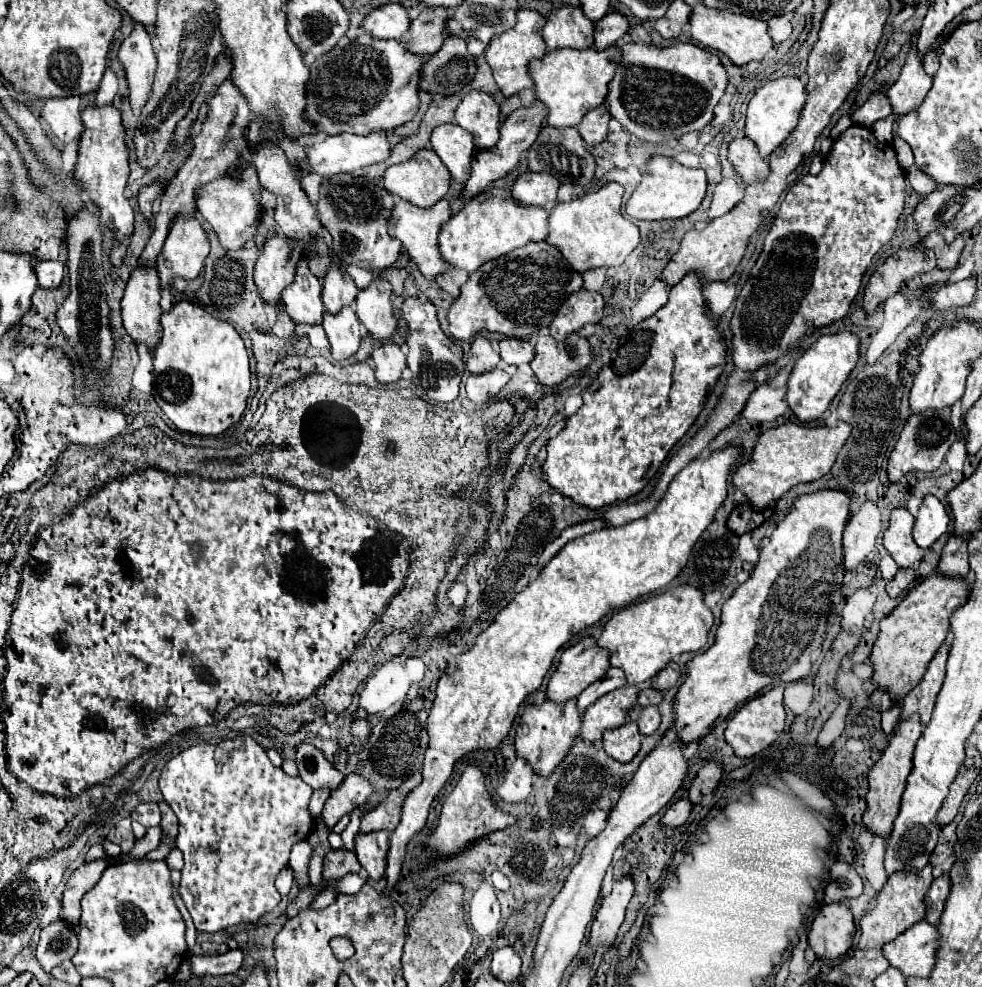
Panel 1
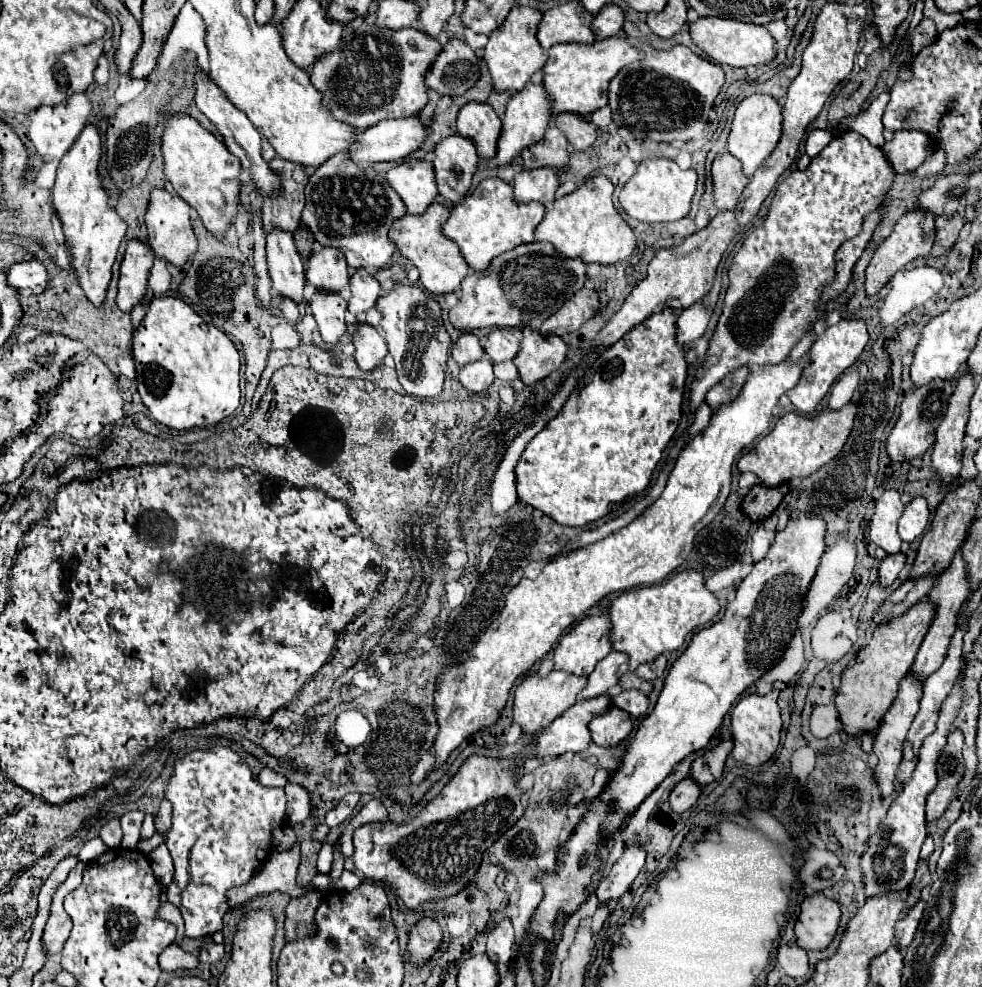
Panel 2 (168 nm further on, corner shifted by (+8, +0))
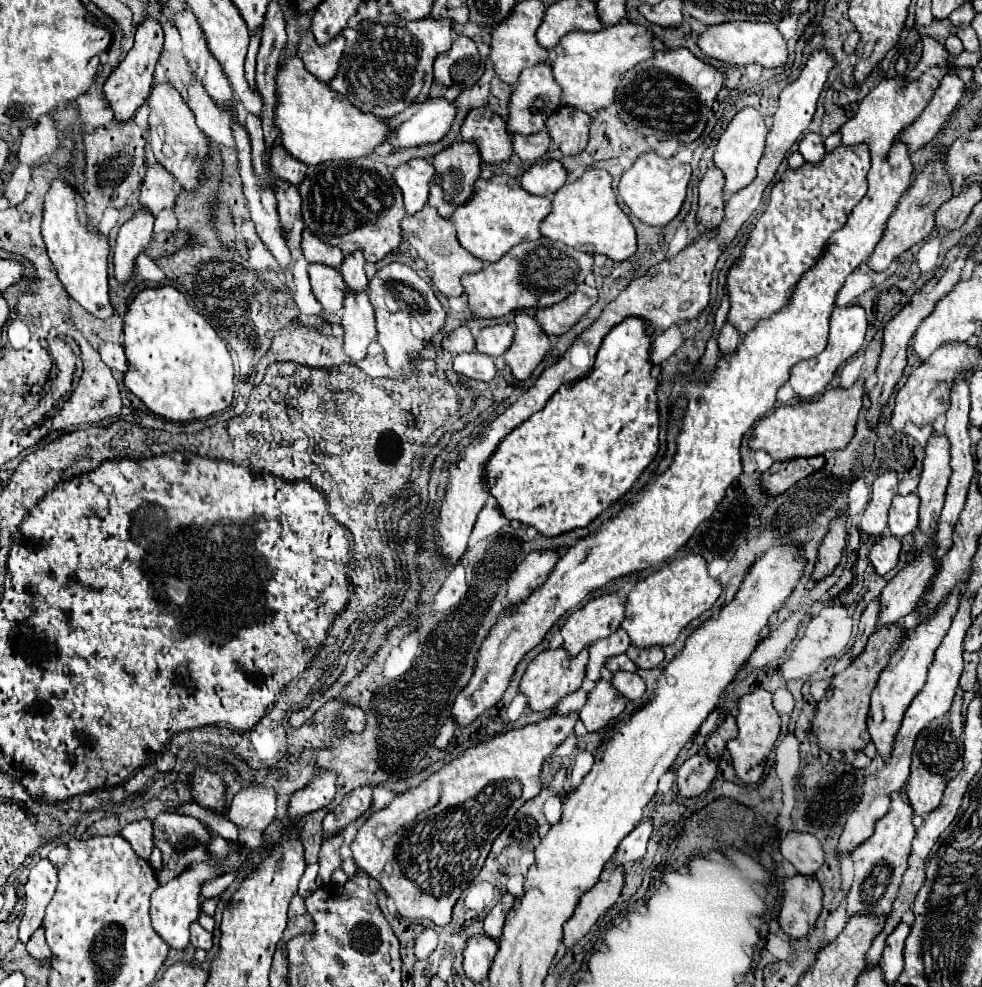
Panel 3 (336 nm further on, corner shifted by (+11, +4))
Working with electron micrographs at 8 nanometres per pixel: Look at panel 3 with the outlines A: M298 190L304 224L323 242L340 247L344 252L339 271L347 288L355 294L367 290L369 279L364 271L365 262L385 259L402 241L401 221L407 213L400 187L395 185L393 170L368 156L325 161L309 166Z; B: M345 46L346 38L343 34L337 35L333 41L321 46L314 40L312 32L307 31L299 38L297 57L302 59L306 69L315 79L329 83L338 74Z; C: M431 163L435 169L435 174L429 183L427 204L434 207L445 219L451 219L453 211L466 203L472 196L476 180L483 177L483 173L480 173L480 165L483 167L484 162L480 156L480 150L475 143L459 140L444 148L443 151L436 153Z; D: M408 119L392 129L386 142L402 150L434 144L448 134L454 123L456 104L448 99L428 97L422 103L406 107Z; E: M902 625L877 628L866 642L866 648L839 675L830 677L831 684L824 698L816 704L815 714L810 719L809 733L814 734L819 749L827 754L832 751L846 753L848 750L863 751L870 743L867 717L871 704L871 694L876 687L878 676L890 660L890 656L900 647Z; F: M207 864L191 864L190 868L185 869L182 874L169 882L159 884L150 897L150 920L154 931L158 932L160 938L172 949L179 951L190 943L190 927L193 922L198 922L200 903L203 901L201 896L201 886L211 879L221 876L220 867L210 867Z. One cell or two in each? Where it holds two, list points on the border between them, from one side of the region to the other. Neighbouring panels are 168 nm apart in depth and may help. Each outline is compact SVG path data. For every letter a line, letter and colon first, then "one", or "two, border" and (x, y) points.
A: two, border (345, 255), (359, 249), (365, 261)
B: one
C: one
D: one
E: one
F: one

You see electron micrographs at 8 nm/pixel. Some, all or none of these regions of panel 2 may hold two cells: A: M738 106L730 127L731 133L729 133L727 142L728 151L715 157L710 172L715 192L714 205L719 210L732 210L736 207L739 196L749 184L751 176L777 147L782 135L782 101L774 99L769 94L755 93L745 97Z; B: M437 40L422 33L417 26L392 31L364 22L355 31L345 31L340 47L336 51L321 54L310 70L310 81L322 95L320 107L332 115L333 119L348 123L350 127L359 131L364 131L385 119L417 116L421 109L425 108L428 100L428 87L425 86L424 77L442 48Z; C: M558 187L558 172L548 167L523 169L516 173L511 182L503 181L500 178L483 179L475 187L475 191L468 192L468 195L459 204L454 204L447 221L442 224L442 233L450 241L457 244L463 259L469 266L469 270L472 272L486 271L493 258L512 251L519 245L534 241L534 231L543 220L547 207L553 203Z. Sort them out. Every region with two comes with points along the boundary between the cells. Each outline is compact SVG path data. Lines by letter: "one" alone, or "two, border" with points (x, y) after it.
A: two, border (728, 151), (739, 161), (742, 171), (750, 177)
B: one
C: two, border (511, 182), (513, 193), (520, 201), (528, 202), (533, 200), (540, 202), (546, 207)

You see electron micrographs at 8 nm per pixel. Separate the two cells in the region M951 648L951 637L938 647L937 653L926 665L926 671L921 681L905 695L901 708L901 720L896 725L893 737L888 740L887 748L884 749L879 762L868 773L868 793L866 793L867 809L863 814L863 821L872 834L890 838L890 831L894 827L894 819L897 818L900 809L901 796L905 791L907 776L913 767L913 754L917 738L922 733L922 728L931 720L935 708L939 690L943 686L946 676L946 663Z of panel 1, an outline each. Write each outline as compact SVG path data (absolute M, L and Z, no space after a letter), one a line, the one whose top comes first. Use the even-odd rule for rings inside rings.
M951 637L945 639L941 647L938 647L937 653L933 659L930 659L929 665L926 665L921 681L917 682L915 687L905 695L901 704L901 720L914 714L920 715L922 726L931 720L939 690L946 676L950 648Z
M914 714L900 720L896 725L893 737L888 740L879 762L868 773L868 793L866 793L867 809L863 814L863 821L872 834L890 838L890 831L894 827L894 819L897 818L900 809L901 796L905 791L907 776L913 767L913 754L917 738L922 733L920 715Z

